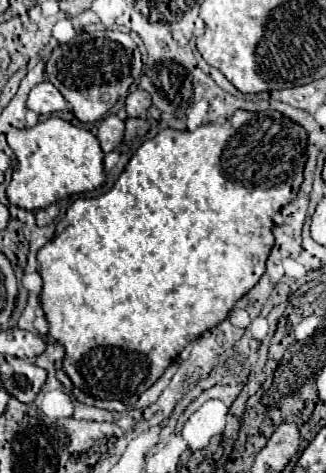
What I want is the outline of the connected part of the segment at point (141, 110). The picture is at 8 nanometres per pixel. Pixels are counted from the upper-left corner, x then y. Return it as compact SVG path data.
M135 88L125 100L127 116L135 116L135 118L143 116L149 110L149 106L151 106L151 96L141 88Z

